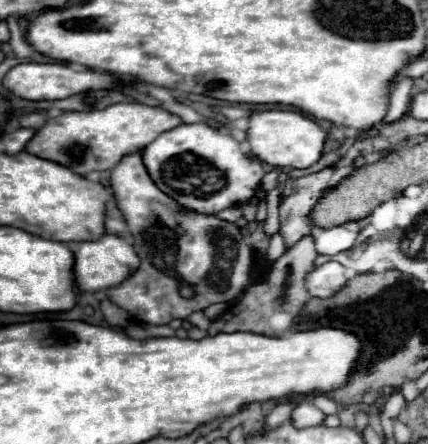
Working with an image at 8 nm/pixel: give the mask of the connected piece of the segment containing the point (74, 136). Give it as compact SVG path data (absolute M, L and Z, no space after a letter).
M118 103L102 111L68 111L56 119L50 119L42 129L36 131L26 151L42 159L56 161L70 167L78 175L88 171L108 171L120 163L122 157L142 151L160 133L178 127L178 117L162 107L150 107L144 103Z

